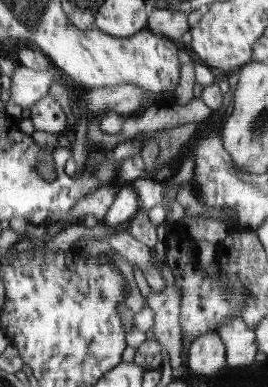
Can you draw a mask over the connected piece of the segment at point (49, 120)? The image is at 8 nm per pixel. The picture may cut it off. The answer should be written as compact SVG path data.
M48 95L30 108L30 120L36 131L63 134L69 129L67 116L60 104Z

